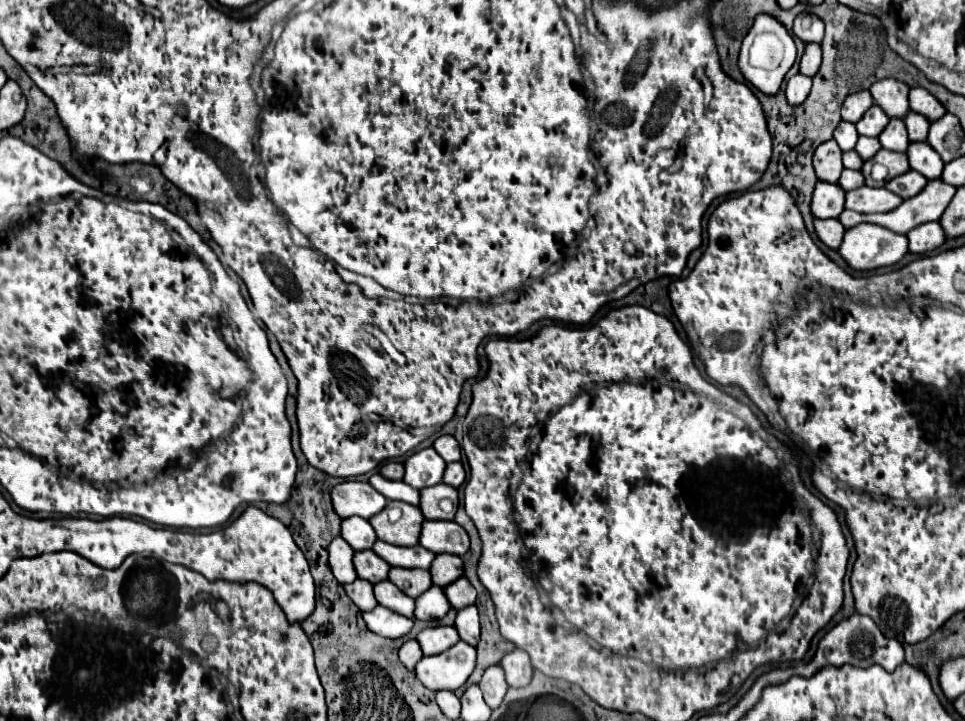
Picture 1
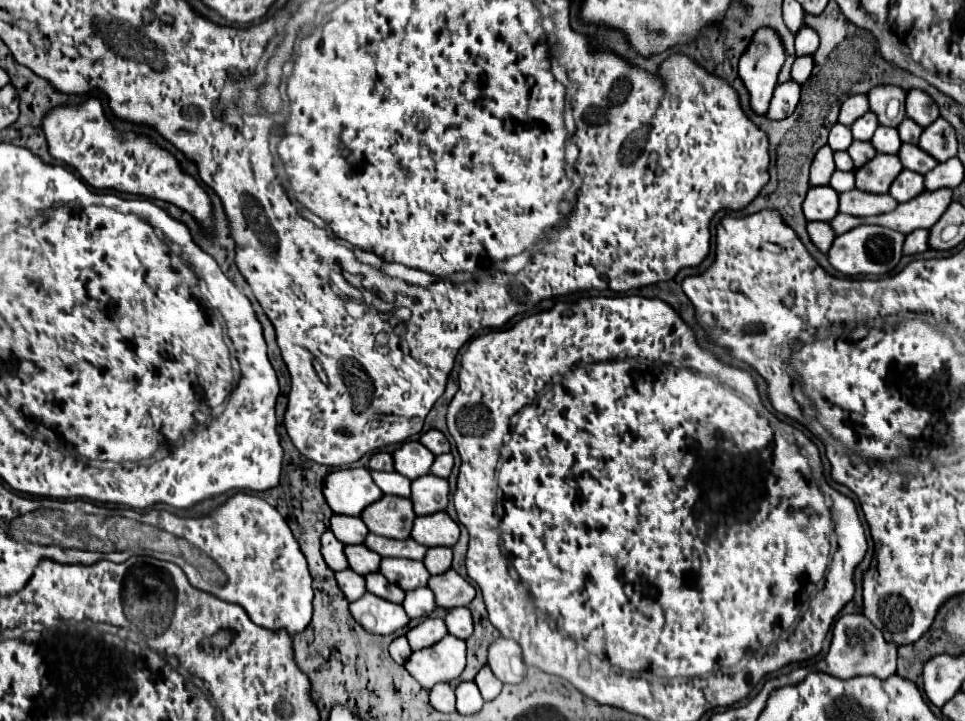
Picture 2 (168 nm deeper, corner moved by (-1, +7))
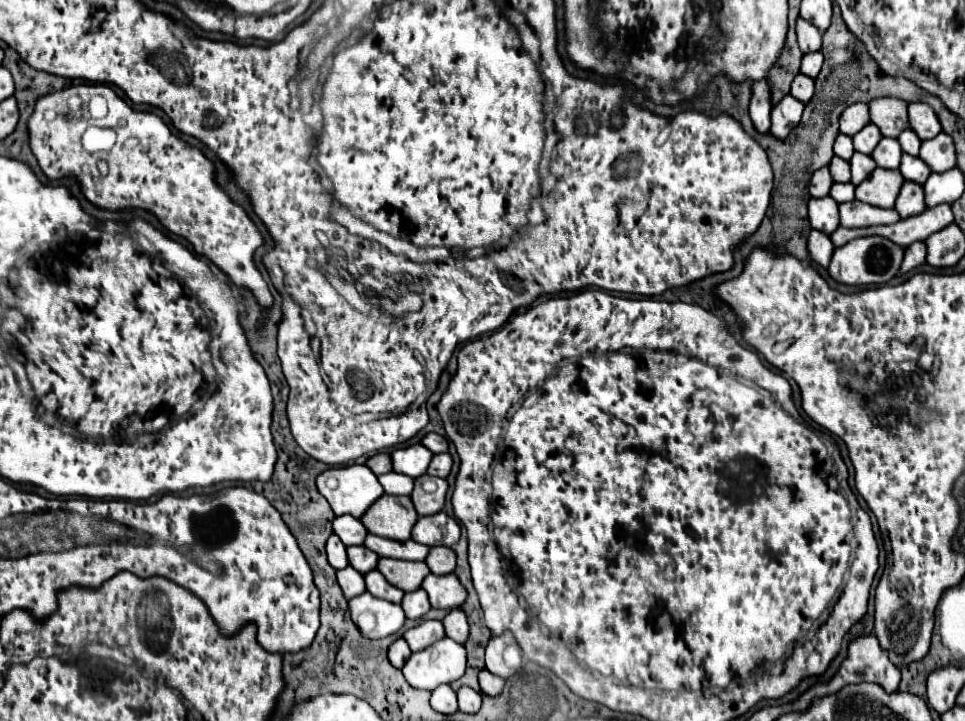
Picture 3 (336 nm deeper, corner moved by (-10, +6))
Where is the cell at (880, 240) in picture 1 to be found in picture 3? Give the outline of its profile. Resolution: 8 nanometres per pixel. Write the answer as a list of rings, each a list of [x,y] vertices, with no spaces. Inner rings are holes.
[[[878,235],[852,239],[850,243],[836,247],[828,271],[836,281],[846,285],[884,285],[898,275],[904,259],[904,251],[906,249],[898,247],[898,243],[890,243],[890,239]]]

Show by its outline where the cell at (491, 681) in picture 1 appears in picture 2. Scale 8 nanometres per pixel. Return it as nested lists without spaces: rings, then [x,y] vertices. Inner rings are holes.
[[[483,666],[483,668],[477,672],[475,682],[477,682],[477,688],[479,688],[483,700],[493,700],[493,698],[501,692],[501,686],[503,686],[503,682],[497,680],[487,666]]]

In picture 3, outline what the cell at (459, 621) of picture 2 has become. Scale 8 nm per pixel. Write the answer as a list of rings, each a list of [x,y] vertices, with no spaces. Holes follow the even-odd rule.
[[[452,609],[444,619],[442,619],[444,627],[446,627],[446,637],[454,639],[456,643],[466,643],[468,635],[470,635],[470,623],[466,619],[466,613],[460,609]]]

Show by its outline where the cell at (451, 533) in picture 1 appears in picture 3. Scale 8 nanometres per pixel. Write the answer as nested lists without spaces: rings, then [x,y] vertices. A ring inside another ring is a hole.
[[[440,511],[430,517],[420,517],[412,529],[412,539],[428,547],[452,547],[460,539],[460,525]]]

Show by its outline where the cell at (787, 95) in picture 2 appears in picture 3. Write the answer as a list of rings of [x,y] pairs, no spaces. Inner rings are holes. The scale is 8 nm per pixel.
[[[786,95],[774,109],[772,109],[772,127],[770,133],[778,139],[784,139],[792,127],[798,125],[802,115],[804,103],[798,103],[798,99],[792,99],[792,95]]]

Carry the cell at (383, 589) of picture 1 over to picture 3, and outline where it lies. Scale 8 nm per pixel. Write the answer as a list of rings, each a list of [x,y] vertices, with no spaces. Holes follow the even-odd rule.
[[[378,569],[366,573],[364,579],[366,579],[368,593],[372,593],[374,597],[380,597],[380,599],[386,599],[386,601],[392,601],[392,603],[400,603],[402,601],[404,591],[394,587],[394,585],[390,585]]]

